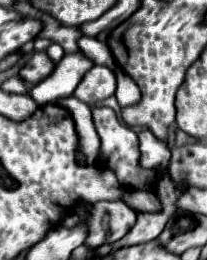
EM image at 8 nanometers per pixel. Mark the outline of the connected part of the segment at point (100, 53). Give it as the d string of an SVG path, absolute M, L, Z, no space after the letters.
M84 35L84 37L80 37L78 47L80 49L86 49L88 55L94 59L96 65L106 65L110 69L116 67L116 61L114 61L114 57L112 57L112 53L110 53L110 49L108 49L106 43L100 43L98 39Z

